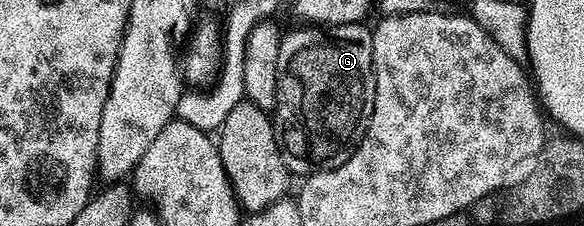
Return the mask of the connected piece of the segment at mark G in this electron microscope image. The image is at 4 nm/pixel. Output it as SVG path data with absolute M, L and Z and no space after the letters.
M355 22L354 24L342 24L327 28L300 28L304 30L292 30L283 35L278 48L278 96L276 97L276 109L271 115L272 125L276 127L276 139L280 145L280 154L284 157L285 164L293 175L307 176L317 174L323 170L338 168L338 164L346 164L352 153L358 148L362 136L366 136L366 128L370 116L374 112L374 72L372 71L372 30L367 25Z

